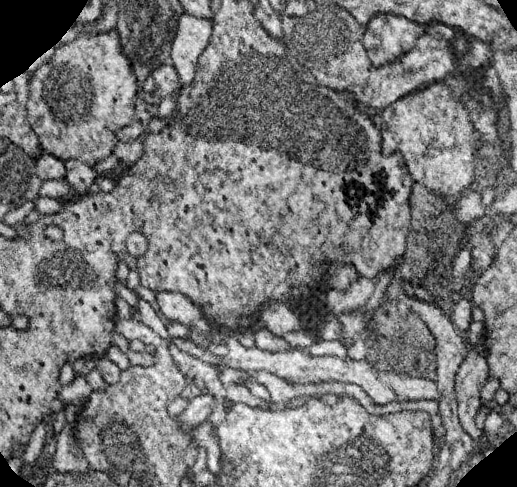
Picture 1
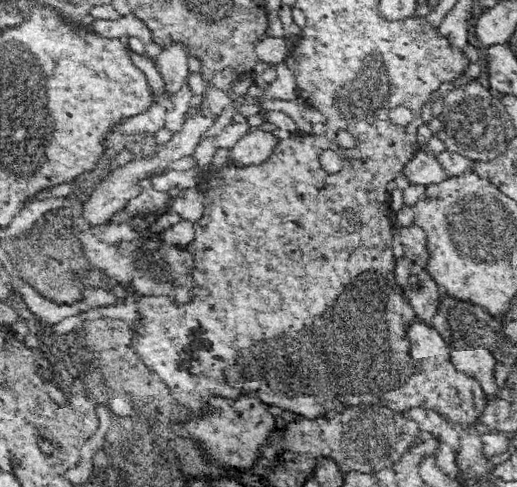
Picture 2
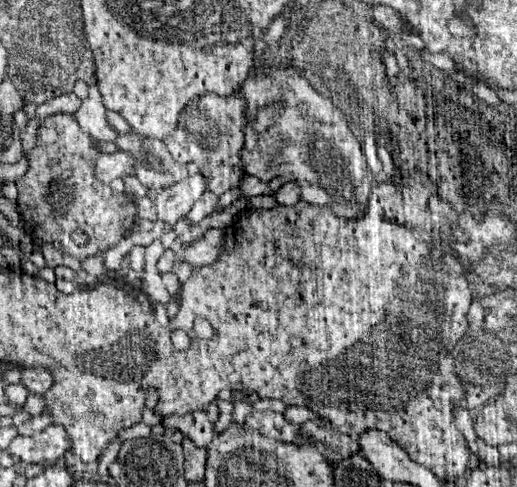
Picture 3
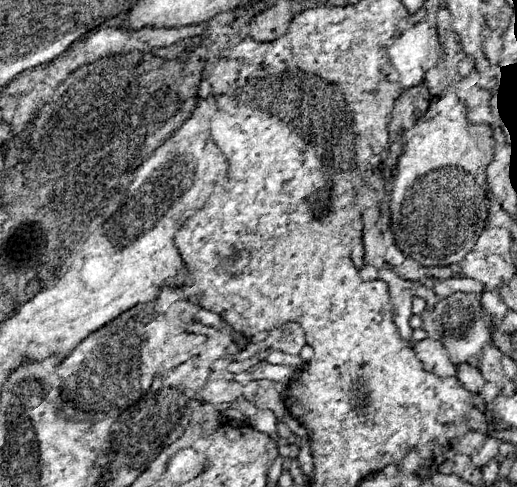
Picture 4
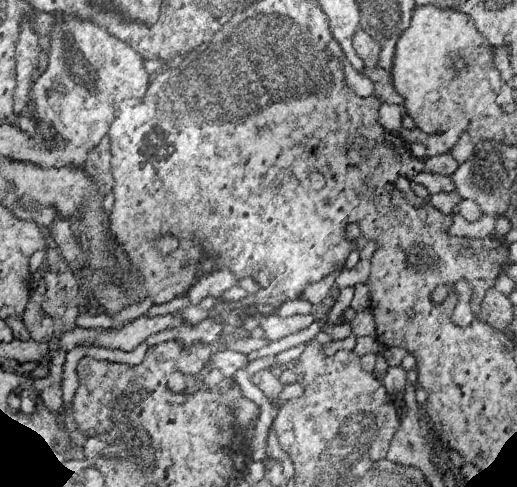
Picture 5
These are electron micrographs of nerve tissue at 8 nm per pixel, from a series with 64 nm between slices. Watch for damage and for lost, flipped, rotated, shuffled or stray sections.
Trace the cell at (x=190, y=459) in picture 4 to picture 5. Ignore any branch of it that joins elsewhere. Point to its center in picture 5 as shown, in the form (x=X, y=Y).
(x=268, y=380)

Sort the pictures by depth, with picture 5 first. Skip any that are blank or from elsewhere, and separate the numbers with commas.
5, 1, 2, 3, 4

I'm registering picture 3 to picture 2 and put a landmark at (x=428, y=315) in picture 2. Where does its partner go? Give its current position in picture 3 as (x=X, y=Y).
(x=347, y=443)

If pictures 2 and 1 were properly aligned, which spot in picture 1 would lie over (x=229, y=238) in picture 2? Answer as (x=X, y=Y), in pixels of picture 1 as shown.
(x=261, y=256)

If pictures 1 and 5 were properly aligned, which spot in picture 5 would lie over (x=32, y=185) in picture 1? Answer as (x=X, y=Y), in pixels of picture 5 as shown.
(x=462, y=180)

